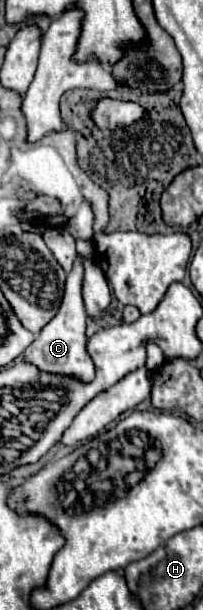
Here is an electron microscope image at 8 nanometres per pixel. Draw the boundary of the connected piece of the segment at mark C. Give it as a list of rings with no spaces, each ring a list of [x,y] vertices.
[[[80,256],[74,264],[74,270],[68,274],[66,288],[64,288],[64,298],[60,304],[58,314],[42,328],[42,332],[36,336],[36,340],[24,350],[24,362],[34,364],[42,372],[50,374],[64,374],[64,376],[74,376],[82,384],[90,384],[96,376],[94,362],[86,350],[88,338],[86,338],[86,308],[82,302],[82,266],[80,266]]]

